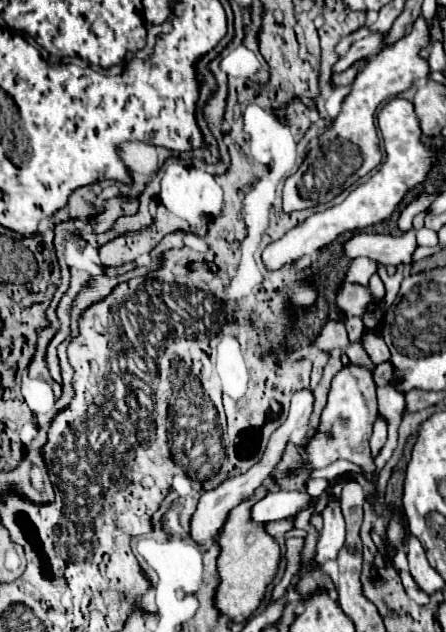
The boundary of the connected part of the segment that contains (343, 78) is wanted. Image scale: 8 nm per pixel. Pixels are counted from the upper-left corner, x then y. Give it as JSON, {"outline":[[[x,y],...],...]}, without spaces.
{"outline":[[[359,60],[359,62],[355,62],[353,66],[349,66],[345,72],[333,74],[333,84],[335,84],[335,86],[347,86],[347,84],[351,84],[351,82],[355,80],[357,72],[359,72],[365,64],[367,64],[367,60]]]}

